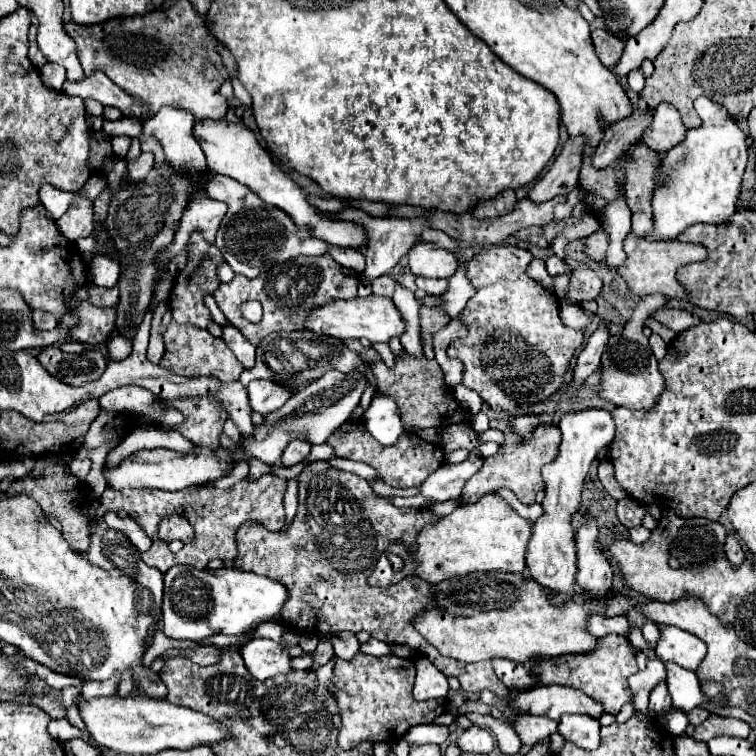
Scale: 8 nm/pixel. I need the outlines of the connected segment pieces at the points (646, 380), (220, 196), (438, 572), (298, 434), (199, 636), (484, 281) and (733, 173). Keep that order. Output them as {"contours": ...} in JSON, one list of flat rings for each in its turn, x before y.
{"contours":[[[649,294,639,300,633,318,625,324,623,332,617,336,609,336,607,350,601,356,601,388,599,396,615,406,625,406,631,410,645,410,655,406,657,396,663,392,665,380,657,370,657,360,649,346,649,340,643,336,643,322,651,316,653,310,665,306,669,298,661,294]],[[211,174,207,194,215,200,227,202,229,206,225,218,221,220,215,246,221,250,225,262,233,268,235,274,255,278,263,270,269,270,273,264,285,262,293,256,321,256,327,252,327,242,315,238,307,226,301,228,291,222,291,218,283,210,265,204,257,194,253,194,247,186,239,184,237,180,231,180,221,174]],[[495,494,481,496,475,504,461,504,449,516,427,524,417,540,407,546,393,542,389,550,405,560,403,572,391,572,387,556,379,556,373,574,367,578,369,586,389,586,407,576,417,576,425,582,439,584,451,576,467,576,471,572,523,572,525,548,531,538,531,522,521,518,505,500]],[[331,370,319,380,311,382,307,388,299,390,295,396,291,396,279,410,265,414,263,424,253,426,253,432,249,436,241,436,235,446,243,450,245,458,257,458,269,466,275,466,279,464,279,458,291,440,323,444,351,416,355,406,359,406,365,382,367,380,359,372,341,374]],[[173,566,165,574,165,598,161,606,163,632,169,638,193,642,205,640,213,634,241,636,257,620,275,616,285,600,285,586,267,576,255,576,235,568,197,570,193,566]],[[491,246,467,262,467,278,477,288,477,294,467,302,461,314,469,334,453,340,447,348,449,358,459,358,465,364,463,384,475,390,497,412,513,412,519,406,537,404,557,392,575,350,583,344,581,330,563,326,559,318,559,298,555,292,545,290,531,276,527,276,527,266,531,260,533,254,529,250,517,246]],[[699,96,695,110,701,118,701,126,689,130,685,140,663,156,659,172,663,184,655,188,653,196,655,230,649,234,651,240,673,240,679,232,697,222,723,224,737,208,747,164,747,134,737,126,725,106,717,102]]]}

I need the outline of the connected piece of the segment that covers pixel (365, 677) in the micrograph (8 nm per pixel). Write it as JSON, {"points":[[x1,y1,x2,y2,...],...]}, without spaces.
{"points":[[357,654,351,662,335,658,331,684,343,718,343,728,339,730,339,746,343,750,351,750,365,740,393,742,415,724,431,724,445,710,445,700,417,702,411,694,413,678,415,664,409,658,367,654]]}

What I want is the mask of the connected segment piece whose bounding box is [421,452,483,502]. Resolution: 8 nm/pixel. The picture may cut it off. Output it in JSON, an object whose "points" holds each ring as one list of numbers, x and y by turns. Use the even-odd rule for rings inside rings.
{"points":[[471,452,469,458,461,464,441,464,421,486,421,494,433,498,435,502,445,502,459,498,465,482,479,472,483,466,483,456]]}

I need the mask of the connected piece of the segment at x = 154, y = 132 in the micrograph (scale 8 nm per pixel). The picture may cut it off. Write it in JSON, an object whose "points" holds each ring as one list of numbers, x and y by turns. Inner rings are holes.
{"points":[[163,106,153,118,143,122,143,134,155,136,165,150,165,158,171,166,187,170,191,180,197,180,205,170,205,154,199,142,193,138,193,114,189,110,177,110]]}

